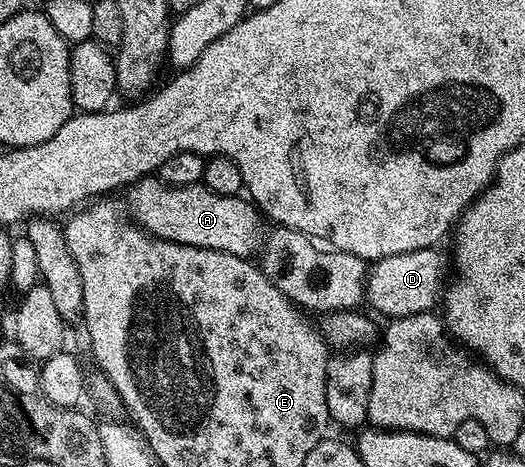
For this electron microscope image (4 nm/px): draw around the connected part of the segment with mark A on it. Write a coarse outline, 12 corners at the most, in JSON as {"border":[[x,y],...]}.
{"border":[[159,177],[125,192],[158,239],[250,257],[264,242],[249,198]]}

